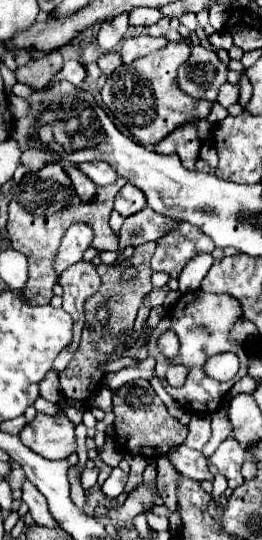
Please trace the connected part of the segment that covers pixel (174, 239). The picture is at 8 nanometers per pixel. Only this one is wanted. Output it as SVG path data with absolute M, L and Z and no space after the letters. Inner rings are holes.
M179 220L179 228L175 228L175 232L169 232L167 236L163 236L163 240L157 240L151 268L167 272L171 278L179 278L181 270L193 256L211 252L213 248L215 246L211 244L211 238L201 232L201 228L187 226L187 222Z

